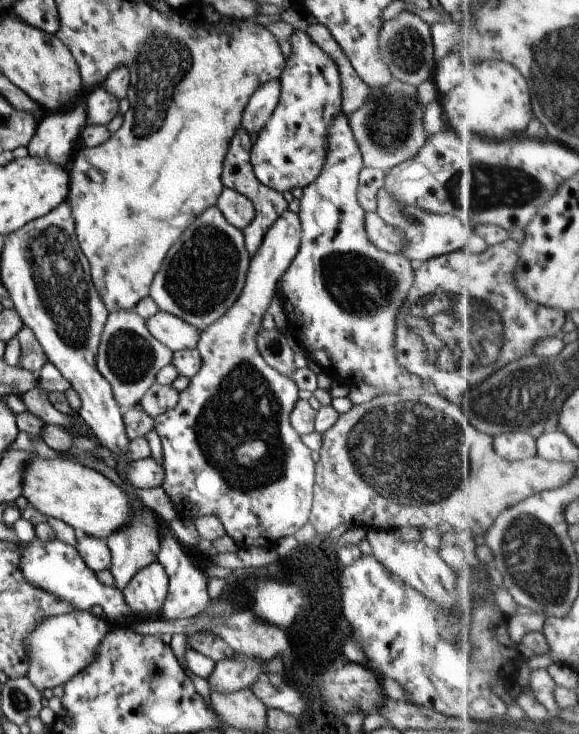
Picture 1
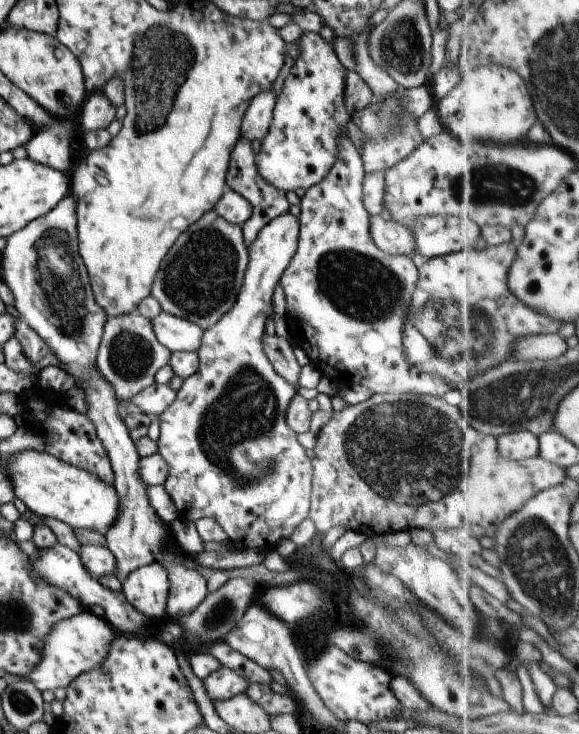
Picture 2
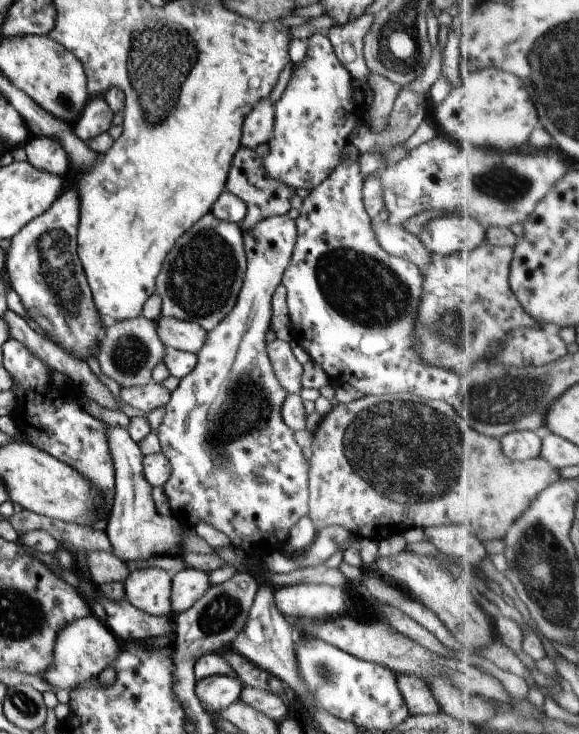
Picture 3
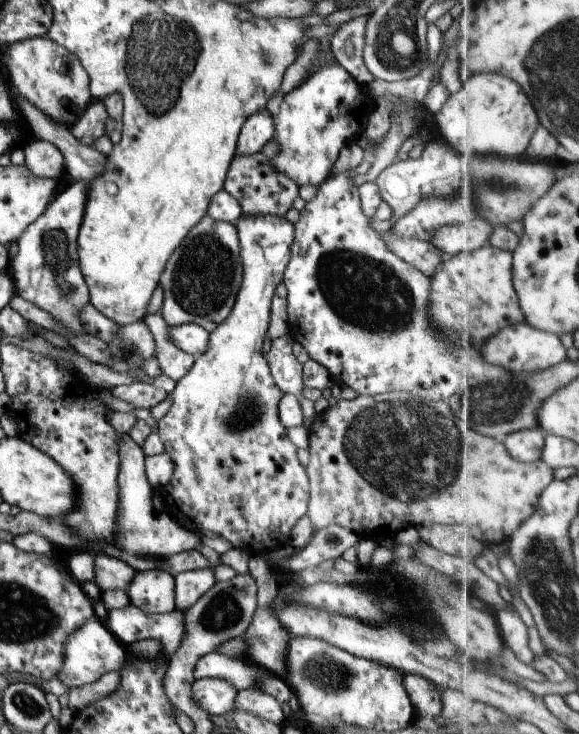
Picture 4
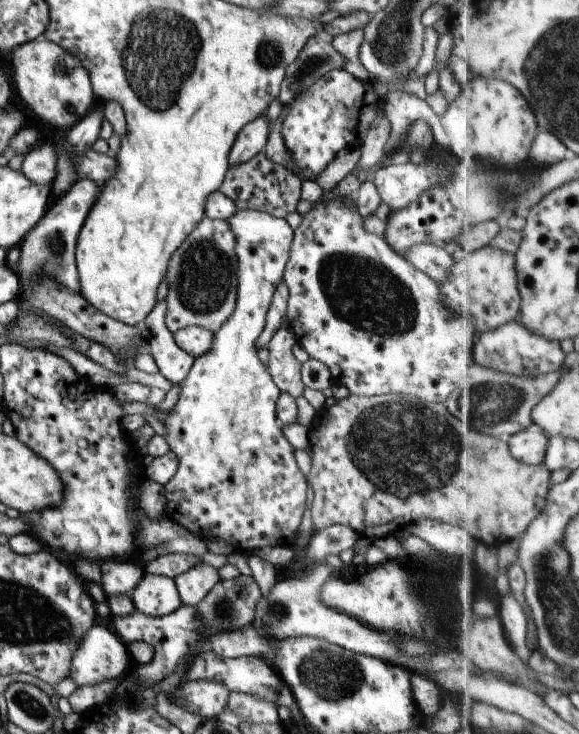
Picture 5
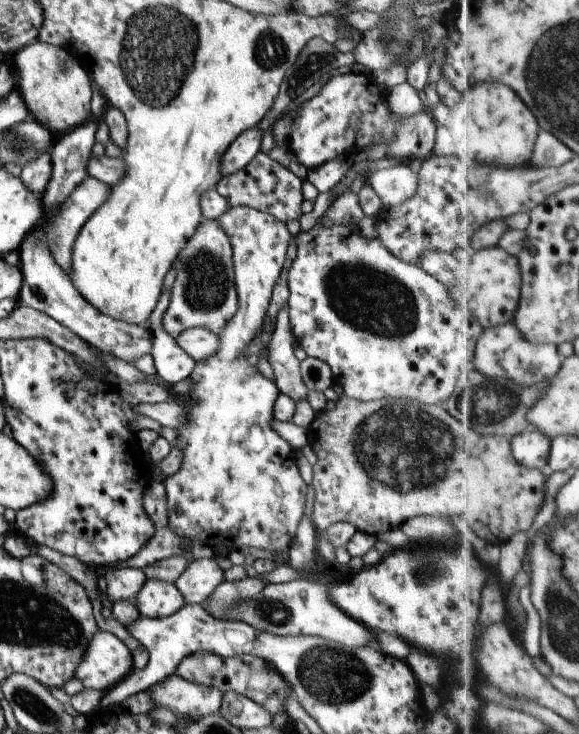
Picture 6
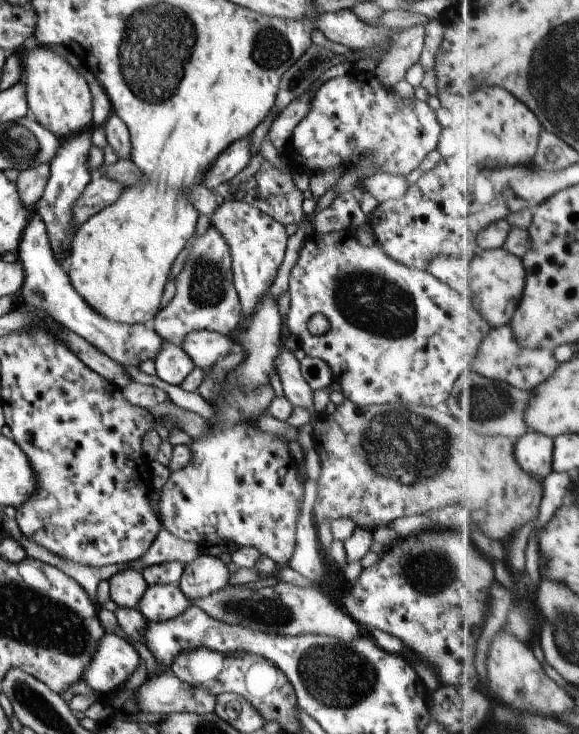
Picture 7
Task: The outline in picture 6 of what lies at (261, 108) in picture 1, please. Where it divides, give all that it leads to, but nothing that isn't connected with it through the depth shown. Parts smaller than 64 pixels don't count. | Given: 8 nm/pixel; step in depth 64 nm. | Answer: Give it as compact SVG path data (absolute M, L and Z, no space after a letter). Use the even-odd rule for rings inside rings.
M257 127L245 130L236 136L221 156L219 164L221 179L223 176L229 176L229 174L235 174L237 170L241 170L259 152L261 136L261 130Z

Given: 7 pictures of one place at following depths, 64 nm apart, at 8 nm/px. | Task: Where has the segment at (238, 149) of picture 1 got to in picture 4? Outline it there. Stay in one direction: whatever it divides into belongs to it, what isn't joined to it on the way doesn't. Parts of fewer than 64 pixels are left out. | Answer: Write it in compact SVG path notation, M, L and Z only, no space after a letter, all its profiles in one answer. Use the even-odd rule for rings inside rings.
M259 152L249 156L234 156L228 166L222 189L237 200L244 216L269 214L284 217L285 212L291 208L291 202L297 197L298 186L285 174L275 172L271 160L267 162L267 158Z

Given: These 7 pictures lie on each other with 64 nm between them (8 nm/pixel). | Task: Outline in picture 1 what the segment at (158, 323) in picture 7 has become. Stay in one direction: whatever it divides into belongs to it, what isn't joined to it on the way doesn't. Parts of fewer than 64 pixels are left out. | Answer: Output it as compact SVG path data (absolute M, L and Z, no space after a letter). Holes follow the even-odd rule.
M215 205L210 206L169 246L153 276L148 296L159 311L175 315L199 331L205 330L237 300L249 261L242 232L230 225Z

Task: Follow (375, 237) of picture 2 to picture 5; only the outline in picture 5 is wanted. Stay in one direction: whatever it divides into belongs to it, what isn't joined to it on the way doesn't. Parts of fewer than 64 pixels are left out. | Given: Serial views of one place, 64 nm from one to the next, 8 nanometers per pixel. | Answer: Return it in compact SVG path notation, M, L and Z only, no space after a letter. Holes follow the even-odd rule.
M415 244L409 252L402 256L413 268L427 274L435 282L443 282L450 272L453 272L455 261L452 252L434 244Z

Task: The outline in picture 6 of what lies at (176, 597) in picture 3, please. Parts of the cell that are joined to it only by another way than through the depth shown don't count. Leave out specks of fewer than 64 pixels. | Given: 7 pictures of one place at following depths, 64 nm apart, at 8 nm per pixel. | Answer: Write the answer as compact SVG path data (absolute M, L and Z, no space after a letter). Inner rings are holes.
M212 557L189 561L173 583L183 596L185 605L200 605L223 581L223 570Z

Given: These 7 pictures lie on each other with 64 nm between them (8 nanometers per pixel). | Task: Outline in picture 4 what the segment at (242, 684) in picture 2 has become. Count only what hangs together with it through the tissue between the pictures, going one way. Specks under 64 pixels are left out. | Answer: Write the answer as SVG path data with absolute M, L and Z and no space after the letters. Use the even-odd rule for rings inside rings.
M216 678L194 679L191 684L191 700L209 716L219 716L235 708L238 690L225 680Z

